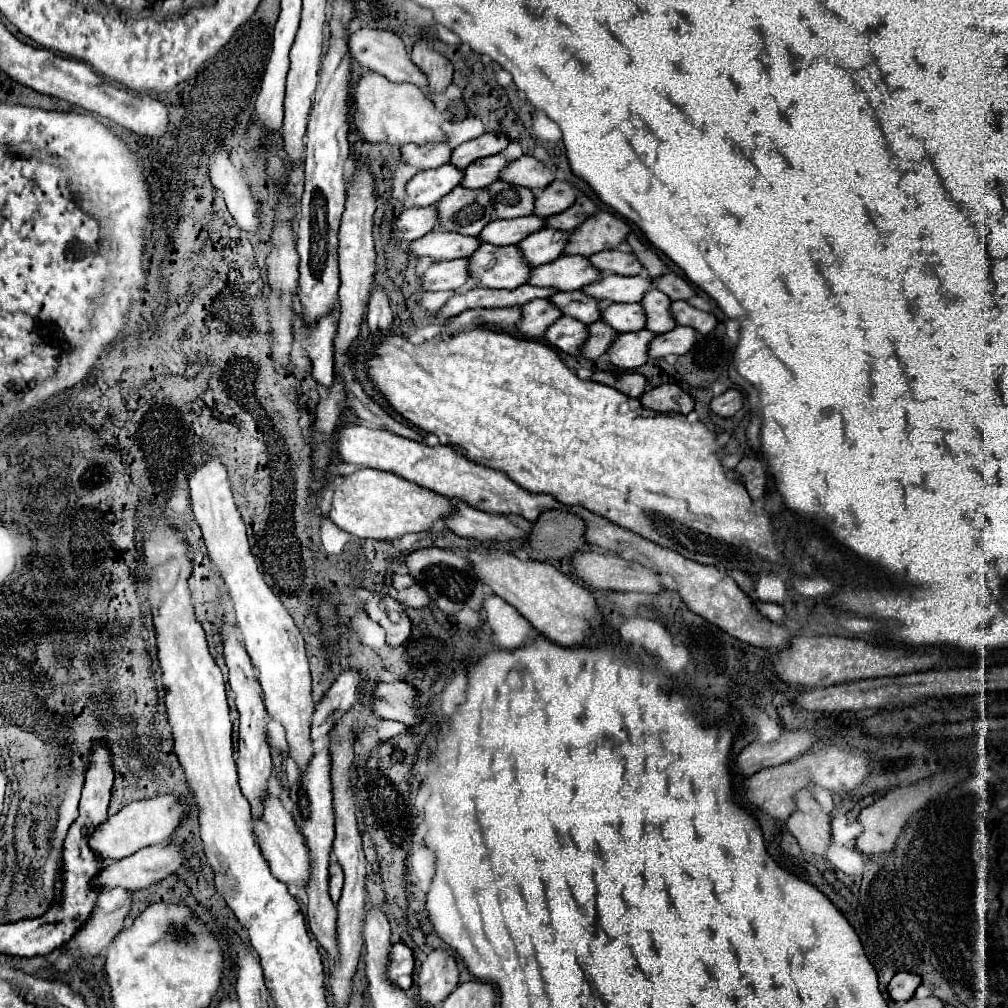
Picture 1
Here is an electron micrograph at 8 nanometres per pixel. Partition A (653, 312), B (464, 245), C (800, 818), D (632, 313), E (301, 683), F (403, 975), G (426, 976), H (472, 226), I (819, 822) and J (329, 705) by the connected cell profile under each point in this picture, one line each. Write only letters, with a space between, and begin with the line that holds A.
A
B
C I
D
E
F
G
H
J

